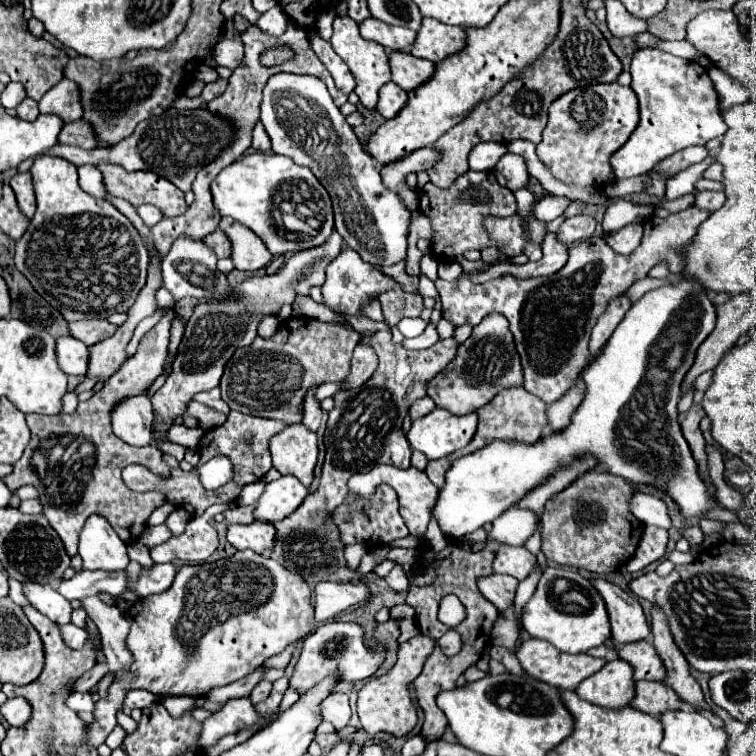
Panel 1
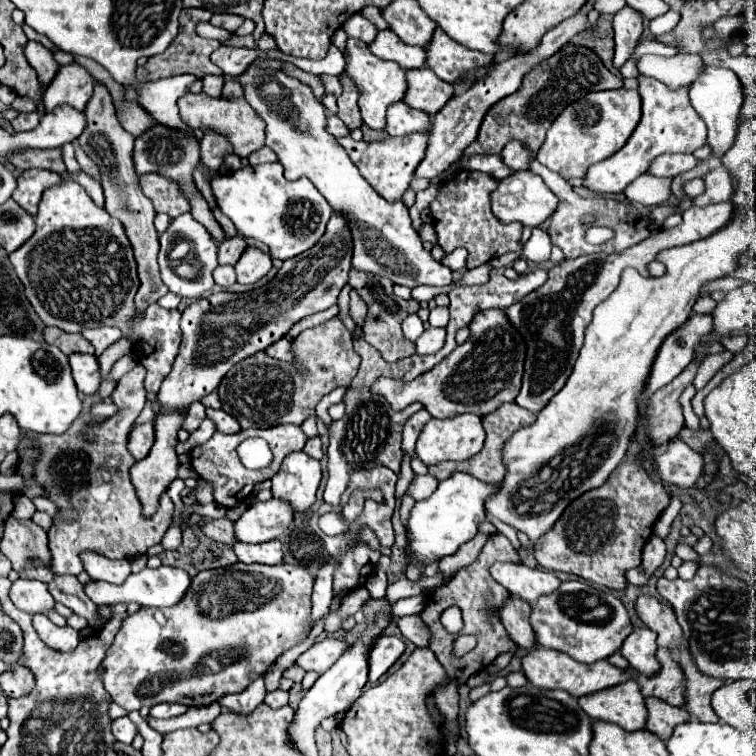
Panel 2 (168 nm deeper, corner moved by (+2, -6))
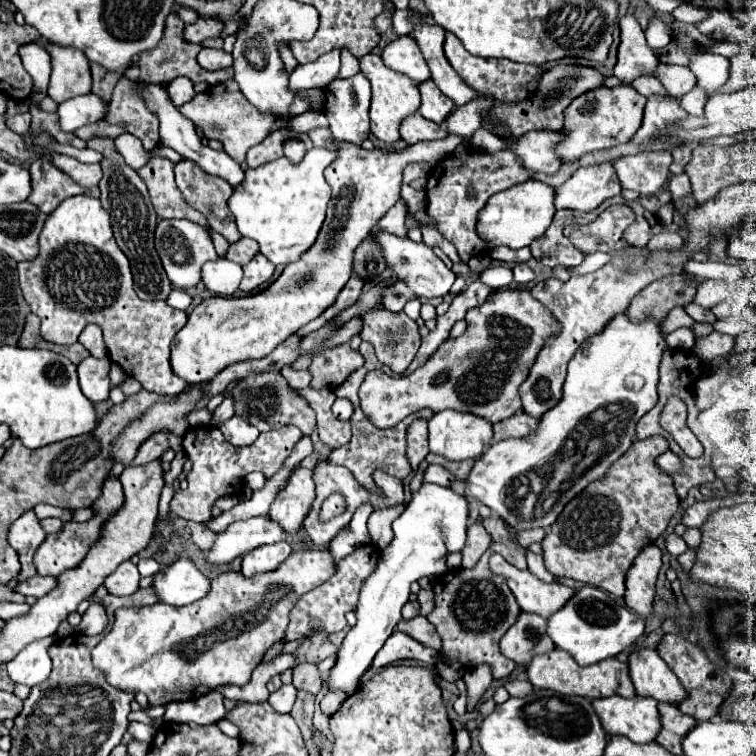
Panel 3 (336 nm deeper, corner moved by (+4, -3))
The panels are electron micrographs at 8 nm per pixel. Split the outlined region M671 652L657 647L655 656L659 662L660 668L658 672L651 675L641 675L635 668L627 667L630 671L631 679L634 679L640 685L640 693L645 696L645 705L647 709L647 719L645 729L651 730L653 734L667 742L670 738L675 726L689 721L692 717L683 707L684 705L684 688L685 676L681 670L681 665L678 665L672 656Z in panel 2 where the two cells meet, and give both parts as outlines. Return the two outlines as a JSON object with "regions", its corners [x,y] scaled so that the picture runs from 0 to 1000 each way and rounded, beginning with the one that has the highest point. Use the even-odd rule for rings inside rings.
{"regions":[[[[869,856],[866,868],[872,876],[870,889],[861,893],[848,893],[840,884],[829,882],[835,898],[847,906],[847,917],[853,922],[868,922],[890,934],[903,935],[906,894],[889,868],[888,862]]],[[[853,922],[856,951],[853,964],[882,981],[893,960],[911,954],[915,948],[905,935],[890,934],[868,922]]]]}

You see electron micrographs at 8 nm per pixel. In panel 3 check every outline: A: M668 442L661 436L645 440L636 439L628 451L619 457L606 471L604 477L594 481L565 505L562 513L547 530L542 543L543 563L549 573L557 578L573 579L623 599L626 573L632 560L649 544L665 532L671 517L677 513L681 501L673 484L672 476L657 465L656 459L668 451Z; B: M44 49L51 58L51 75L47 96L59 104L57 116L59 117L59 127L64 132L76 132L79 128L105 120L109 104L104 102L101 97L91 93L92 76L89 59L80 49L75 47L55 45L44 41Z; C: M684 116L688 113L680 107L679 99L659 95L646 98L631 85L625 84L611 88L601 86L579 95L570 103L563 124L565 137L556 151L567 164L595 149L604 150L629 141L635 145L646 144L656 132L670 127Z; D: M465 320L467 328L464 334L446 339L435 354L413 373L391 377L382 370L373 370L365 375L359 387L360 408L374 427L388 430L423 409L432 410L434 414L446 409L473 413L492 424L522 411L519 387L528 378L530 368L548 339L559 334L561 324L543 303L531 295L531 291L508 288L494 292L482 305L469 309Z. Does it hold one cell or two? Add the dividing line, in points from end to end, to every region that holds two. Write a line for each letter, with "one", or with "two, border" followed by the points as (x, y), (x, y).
A: one
B: two, border (90, 93), (73, 96), (68, 100), (58, 103)
C: two, border (647, 98), (641, 124), (631, 140)
D: one

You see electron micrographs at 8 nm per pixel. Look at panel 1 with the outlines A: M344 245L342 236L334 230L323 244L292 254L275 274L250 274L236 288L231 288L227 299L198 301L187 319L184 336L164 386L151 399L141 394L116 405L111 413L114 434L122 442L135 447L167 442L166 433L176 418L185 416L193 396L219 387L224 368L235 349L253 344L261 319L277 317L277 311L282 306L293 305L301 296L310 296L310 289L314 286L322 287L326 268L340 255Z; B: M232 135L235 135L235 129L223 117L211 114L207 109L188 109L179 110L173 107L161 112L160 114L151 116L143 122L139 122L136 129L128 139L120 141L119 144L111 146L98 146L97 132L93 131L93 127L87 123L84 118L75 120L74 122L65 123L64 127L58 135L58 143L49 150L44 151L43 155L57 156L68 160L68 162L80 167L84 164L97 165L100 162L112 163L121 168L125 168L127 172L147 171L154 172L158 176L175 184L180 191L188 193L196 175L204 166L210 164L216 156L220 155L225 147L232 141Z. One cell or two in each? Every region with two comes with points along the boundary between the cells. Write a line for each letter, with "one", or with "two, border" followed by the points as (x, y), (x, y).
A: two, border (151, 399), (152, 422), (153, 444)
B: two, border (58, 143), (78, 145), (86, 149), (98, 146)

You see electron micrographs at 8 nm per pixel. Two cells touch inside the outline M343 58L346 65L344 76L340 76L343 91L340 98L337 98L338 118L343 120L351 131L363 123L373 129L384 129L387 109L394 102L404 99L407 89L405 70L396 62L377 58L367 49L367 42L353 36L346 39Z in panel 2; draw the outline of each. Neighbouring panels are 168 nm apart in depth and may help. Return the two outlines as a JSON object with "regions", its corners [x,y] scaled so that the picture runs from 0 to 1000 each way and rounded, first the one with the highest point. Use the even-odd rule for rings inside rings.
{"regions":[[[[471,49],[458,52],[458,62],[454,69],[456,77],[455,101],[471,114],[475,122],[474,140],[480,163],[493,171],[508,171],[511,164],[511,148],[517,138],[534,131],[538,118],[536,93],[524,82],[504,79],[489,65],[485,65],[485,56],[472,53]]],[[[450,101],[454,120],[450,130],[446,130],[446,153],[454,159],[466,173],[480,164],[478,149],[474,140],[475,122],[471,114],[459,101]]]]}

